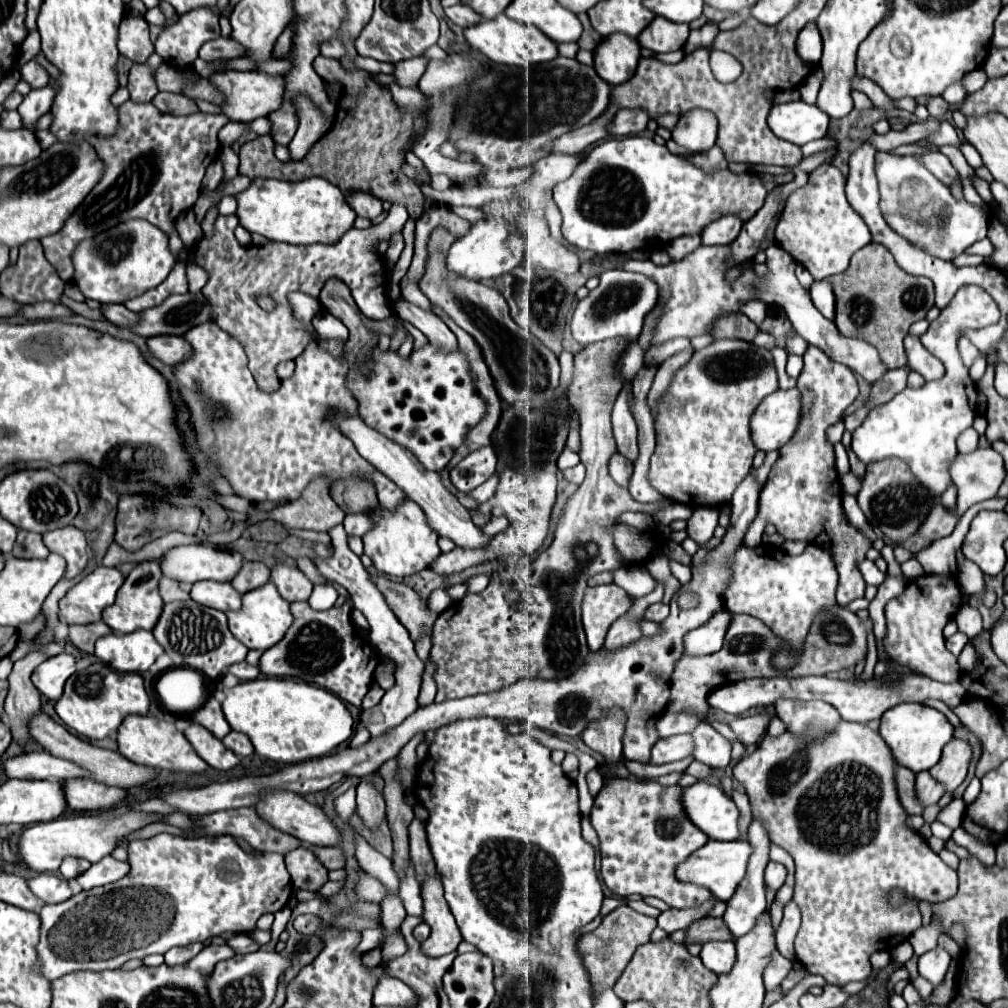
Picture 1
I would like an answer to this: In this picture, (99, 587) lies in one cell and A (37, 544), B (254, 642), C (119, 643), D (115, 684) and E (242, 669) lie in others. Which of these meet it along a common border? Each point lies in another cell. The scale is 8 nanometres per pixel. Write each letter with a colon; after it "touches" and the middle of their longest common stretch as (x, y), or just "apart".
A: apart
B: apart
C: apart
D: apart
E: apart

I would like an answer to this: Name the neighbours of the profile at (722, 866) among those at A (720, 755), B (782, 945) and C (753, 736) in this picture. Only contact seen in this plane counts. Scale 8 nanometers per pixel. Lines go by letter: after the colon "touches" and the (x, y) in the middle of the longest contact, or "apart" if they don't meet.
A: apart
B: apart
C: apart

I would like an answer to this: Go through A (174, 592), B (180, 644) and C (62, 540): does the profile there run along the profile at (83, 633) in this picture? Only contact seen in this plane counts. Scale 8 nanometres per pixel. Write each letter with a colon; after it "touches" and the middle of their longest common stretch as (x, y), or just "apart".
A: apart
B: apart
C: apart

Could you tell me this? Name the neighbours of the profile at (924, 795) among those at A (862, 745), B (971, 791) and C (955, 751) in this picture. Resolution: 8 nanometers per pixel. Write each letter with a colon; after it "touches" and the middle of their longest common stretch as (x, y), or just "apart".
A: apart
B: apart
C: touches (936, 781)

